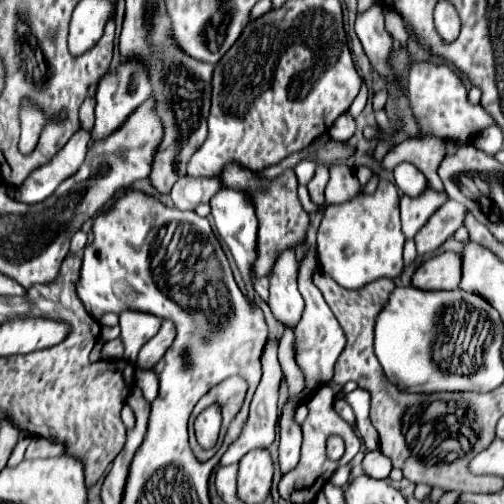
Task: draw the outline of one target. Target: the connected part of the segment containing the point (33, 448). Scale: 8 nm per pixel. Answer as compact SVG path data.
M32 438L28 450L26 450L26 458L54 458L60 456L64 452L62 444L46 440L46 438Z

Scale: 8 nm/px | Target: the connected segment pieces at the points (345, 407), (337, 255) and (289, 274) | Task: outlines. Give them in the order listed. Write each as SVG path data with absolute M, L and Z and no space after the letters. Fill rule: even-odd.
M338 400L338 402L334 404L334 410L340 414L340 418L344 418L346 422L350 422L350 426L356 426L356 416L354 416L350 404L346 404L344 400Z
M380 180L374 194L362 194L346 204L328 206L318 228L318 262L322 274L330 276L342 288L362 288L380 278L396 278L404 268L404 234L400 230L398 200L396 186Z
M292 250L282 252L274 266L274 276L270 276L270 300L268 306L274 318L286 326L294 328L302 316L304 300L298 292L296 278L298 278L298 262Z

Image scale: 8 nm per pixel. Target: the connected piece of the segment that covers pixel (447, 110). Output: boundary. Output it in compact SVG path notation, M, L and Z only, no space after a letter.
M420 62L414 64L408 78L408 92L412 110L420 122L420 130L428 132L438 138L450 138L458 144L470 142L470 136L476 136L482 132L482 128L488 128L494 124L494 120L488 116L488 112L482 106L472 106L468 102L468 92L464 88L464 82L454 72L454 68L446 64L432 64L432 62Z

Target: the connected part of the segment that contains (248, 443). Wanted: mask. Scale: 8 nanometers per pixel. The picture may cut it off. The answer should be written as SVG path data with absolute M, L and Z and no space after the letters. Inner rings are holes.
M268 340L266 348L264 348L264 354L262 354L262 370L264 370L264 374L262 374L262 380L260 380L260 384L258 384L258 388L256 388L256 394L254 394L254 398L252 398L250 412L248 412L248 420L246 420L246 424L244 424L244 428L242 428L242 434L240 434L240 436L232 442L232 446L224 452L224 456L222 456L222 460L220 460L222 466L238 464L240 458L242 458L246 452L250 452L250 450L254 450L254 448L268 448L268 446L274 442L276 422L278 422L278 406L276 406L276 402L278 402L278 386L280 386L280 380L282 380L282 370L280 370L280 362L278 362L278 358L276 358L276 348L278 348L278 344L272 342L272 340Z

